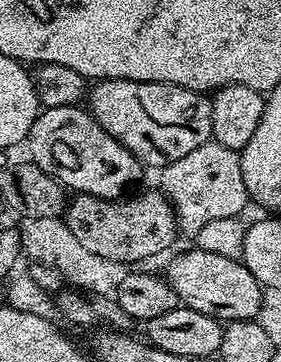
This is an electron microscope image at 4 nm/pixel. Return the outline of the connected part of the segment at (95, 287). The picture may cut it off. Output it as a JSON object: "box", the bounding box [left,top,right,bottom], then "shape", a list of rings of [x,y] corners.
{"box":[21,217,128,295],"shape":[[[40,217],[27,219],[23,225],[21,249],[23,257],[29,260],[29,269],[42,267],[42,270],[54,272],[57,289],[68,287],[85,293],[111,295],[117,283],[123,280],[128,273],[125,263],[106,260],[105,257],[96,256],[83,248],[63,219]]]}

